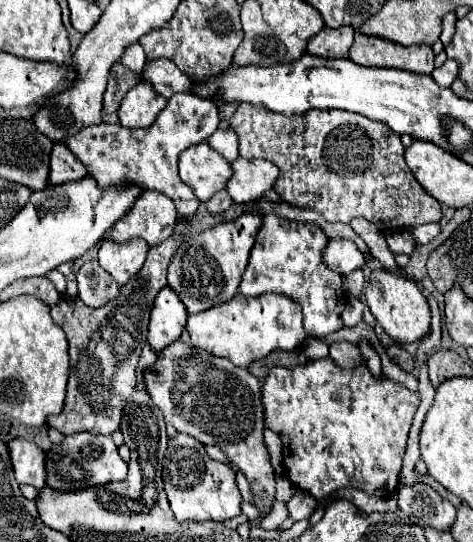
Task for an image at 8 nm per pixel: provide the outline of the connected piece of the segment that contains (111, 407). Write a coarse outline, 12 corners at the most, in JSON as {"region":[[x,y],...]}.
{"region":[[181,242],[153,246],[117,300],[51,306],[71,356],[63,434],[119,430],[149,312]]}

